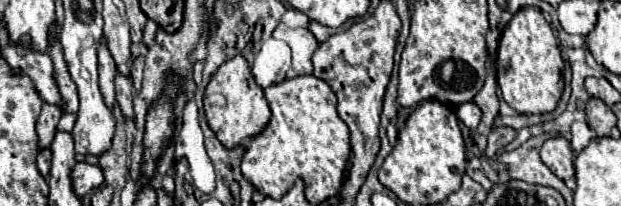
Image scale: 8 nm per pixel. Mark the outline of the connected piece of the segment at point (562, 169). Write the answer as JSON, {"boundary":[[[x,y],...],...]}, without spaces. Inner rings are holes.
{"boundary":[[[561,136],[549,138],[541,146],[541,160],[561,180],[569,180],[575,176],[571,144],[569,144],[569,140],[565,140]]]}

